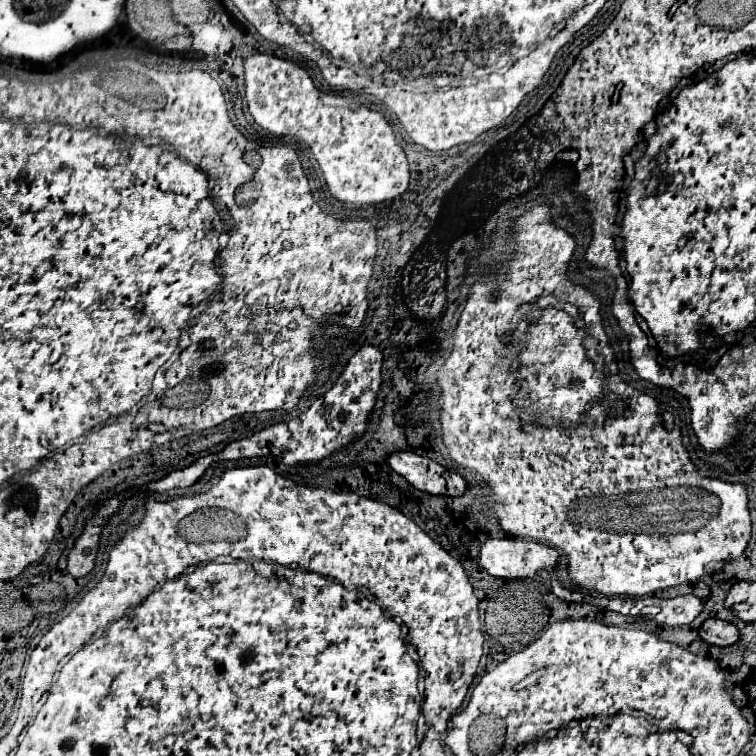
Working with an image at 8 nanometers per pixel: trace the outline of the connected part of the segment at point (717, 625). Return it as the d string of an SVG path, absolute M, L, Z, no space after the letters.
M706 619L698 633L706 643L718 645L718 647L730 647L730 645L738 643L738 639L740 639L738 627L728 621L722 621L722 619Z

